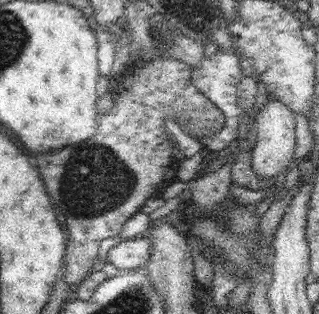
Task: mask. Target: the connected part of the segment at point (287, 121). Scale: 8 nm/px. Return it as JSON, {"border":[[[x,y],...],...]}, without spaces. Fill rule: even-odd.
{"border":[[[270,98],[269,102],[256,111],[254,119],[258,140],[256,140],[256,145],[248,156],[252,162],[252,170],[260,178],[275,178],[280,172],[284,172],[291,163],[292,156],[294,156],[294,148],[296,148],[294,135],[296,121],[294,120],[294,116],[295,113],[283,102],[274,98]]]}

